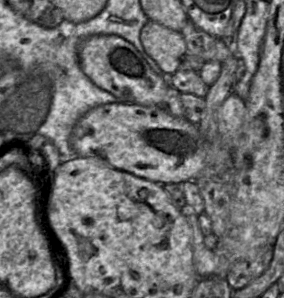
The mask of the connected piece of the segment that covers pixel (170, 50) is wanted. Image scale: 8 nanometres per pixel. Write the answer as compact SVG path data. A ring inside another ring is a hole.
M149 20L140 31L140 40L146 53L158 64L164 76L176 72L187 54L181 32Z

